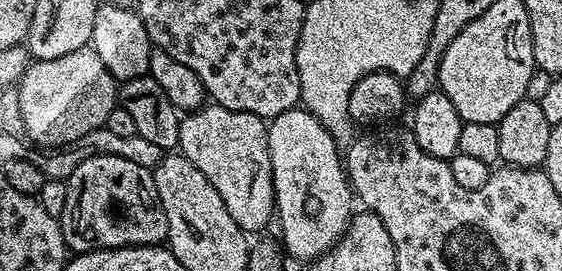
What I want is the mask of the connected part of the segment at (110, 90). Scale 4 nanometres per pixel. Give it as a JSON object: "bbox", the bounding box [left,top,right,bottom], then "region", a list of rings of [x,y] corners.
{"bbox":[17,47,117,147],"region":[[[90,47],[69,51],[69,55],[61,55],[61,59],[32,60],[17,82],[17,92],[22,132],[39,147],[60,147],[73,144],[75,140],[104,128],[109,115],[117,107],[115,76],[105,67],[105,63],[101,63],[101,55],[97,55],[97,51]]]}

